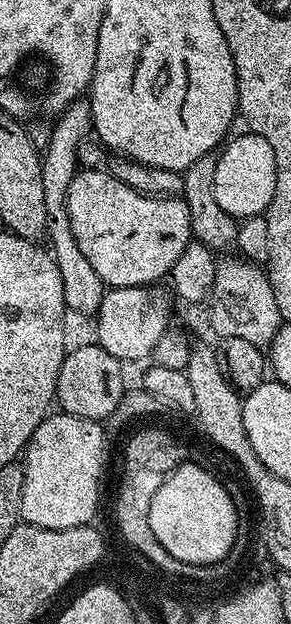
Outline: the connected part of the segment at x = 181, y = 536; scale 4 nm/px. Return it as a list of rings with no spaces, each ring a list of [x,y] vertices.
[[[183,462],[181,466],[166,477],[166,481],[156,490],[156,498],[152,498],[152,506],[148,510],[148,522],[152,522],[152,534],[160,538],[160,546],[172,554],[172,558],[180,558],[180,562],[189,564],[218,564],[232,550],[234,539],[238,536],[240,521],[238,508],[230,497],[230,492],[209,472],[198,464]]]

